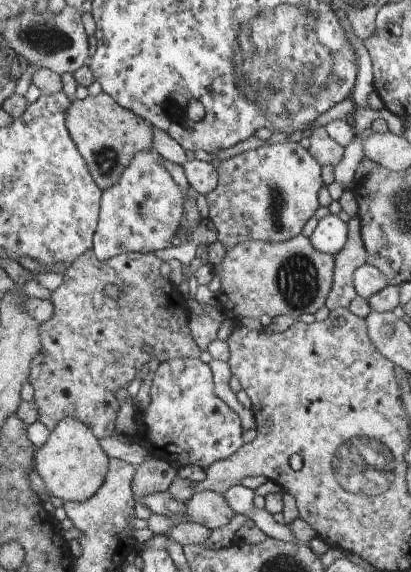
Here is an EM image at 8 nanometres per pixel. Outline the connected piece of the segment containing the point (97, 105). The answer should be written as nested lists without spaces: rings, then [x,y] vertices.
[[[104,92],[71,101],[67,111],[67,129],[102,190],[108,190],[120,181],[124,169],[140,151],[150,151],[154,147],[153,127],[134,112],[122,108],[114,97]]]

